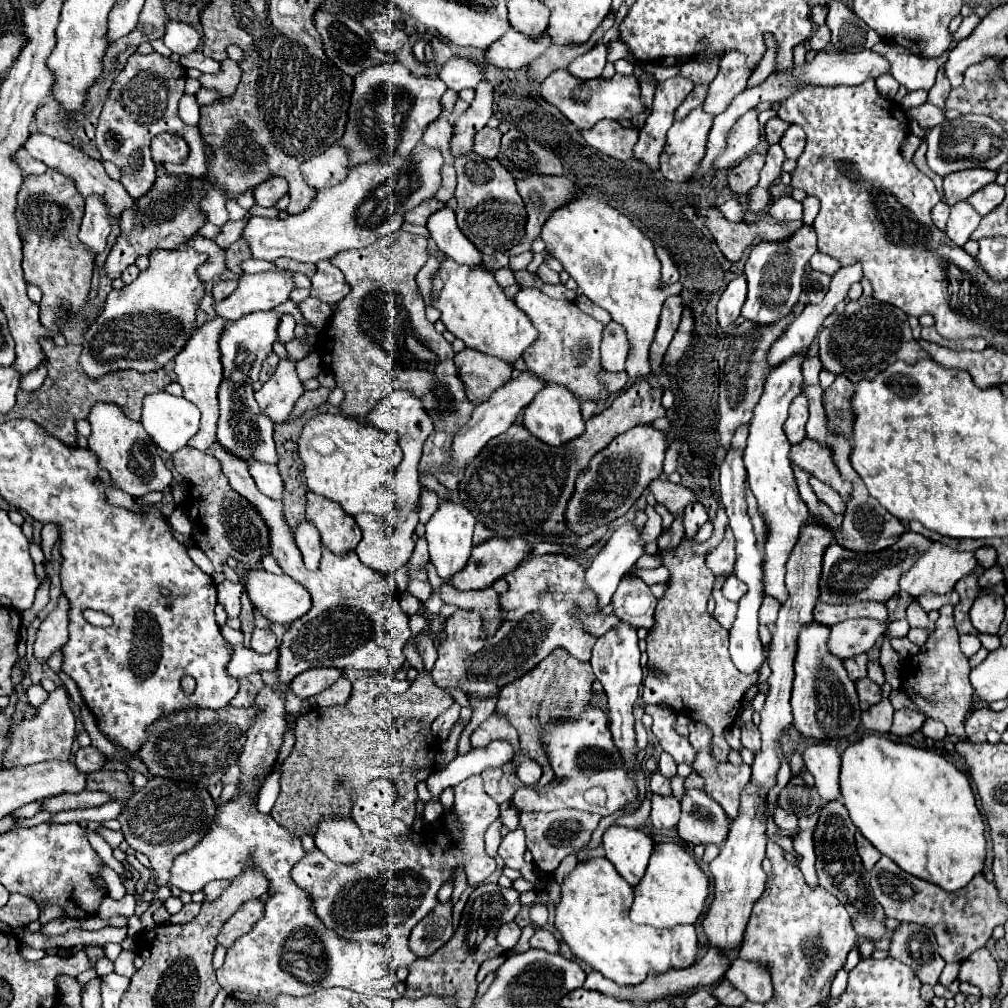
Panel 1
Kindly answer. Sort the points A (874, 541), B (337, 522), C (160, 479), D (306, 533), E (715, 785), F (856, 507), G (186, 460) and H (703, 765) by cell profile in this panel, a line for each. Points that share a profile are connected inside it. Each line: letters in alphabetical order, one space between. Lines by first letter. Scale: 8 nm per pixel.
A F
B
C
D
E H
G

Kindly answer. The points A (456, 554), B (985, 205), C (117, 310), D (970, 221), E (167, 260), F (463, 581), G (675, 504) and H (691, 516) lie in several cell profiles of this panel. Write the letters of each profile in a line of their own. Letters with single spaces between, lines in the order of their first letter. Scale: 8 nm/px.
A
B
C E
D
F
G
H

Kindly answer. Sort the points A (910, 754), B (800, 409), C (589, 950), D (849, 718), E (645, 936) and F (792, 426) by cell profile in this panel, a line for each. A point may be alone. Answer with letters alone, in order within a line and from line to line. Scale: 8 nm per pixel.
A
B F
C E
D

